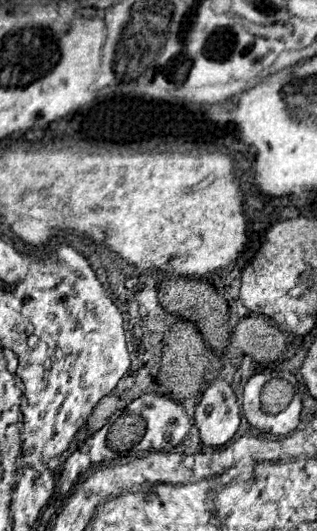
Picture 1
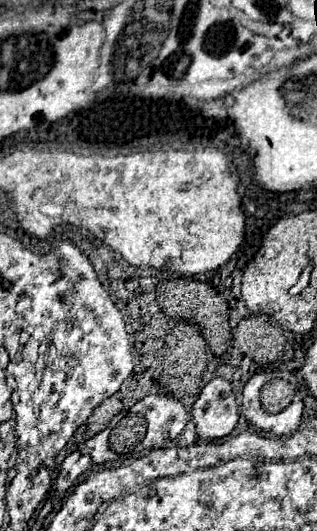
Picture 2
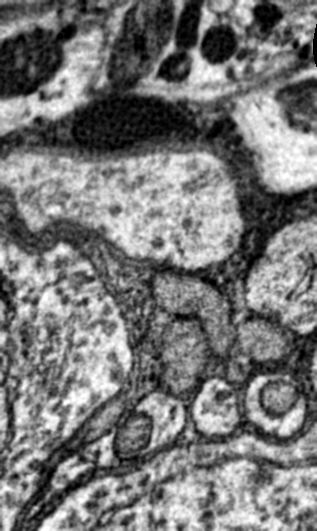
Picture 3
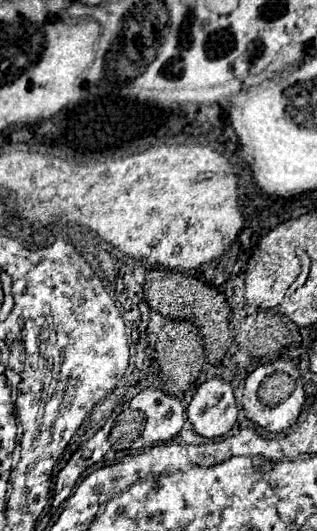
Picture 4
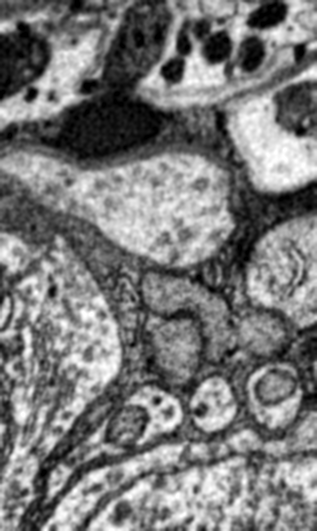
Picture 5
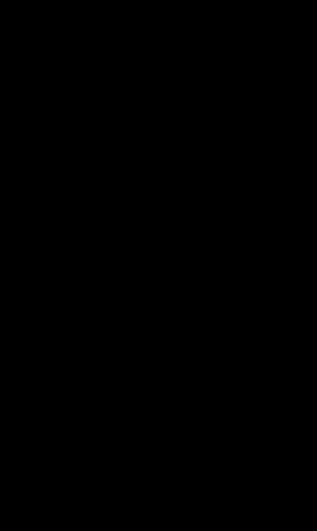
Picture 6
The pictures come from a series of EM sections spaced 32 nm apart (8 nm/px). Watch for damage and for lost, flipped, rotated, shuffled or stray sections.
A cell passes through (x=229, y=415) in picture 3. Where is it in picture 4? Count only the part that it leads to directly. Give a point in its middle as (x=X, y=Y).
(x=212, y=413)

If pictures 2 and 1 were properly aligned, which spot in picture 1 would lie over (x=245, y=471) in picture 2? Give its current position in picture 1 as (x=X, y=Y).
(x=246, y=475)

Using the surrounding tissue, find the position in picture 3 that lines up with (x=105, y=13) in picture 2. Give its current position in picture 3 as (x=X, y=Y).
(x=107, y=13)

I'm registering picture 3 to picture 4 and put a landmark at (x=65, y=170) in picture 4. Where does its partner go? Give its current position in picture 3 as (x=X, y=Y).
(x=69, y=168)

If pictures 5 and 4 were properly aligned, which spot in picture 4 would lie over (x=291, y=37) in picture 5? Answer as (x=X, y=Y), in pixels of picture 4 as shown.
(x=295, y=33)

